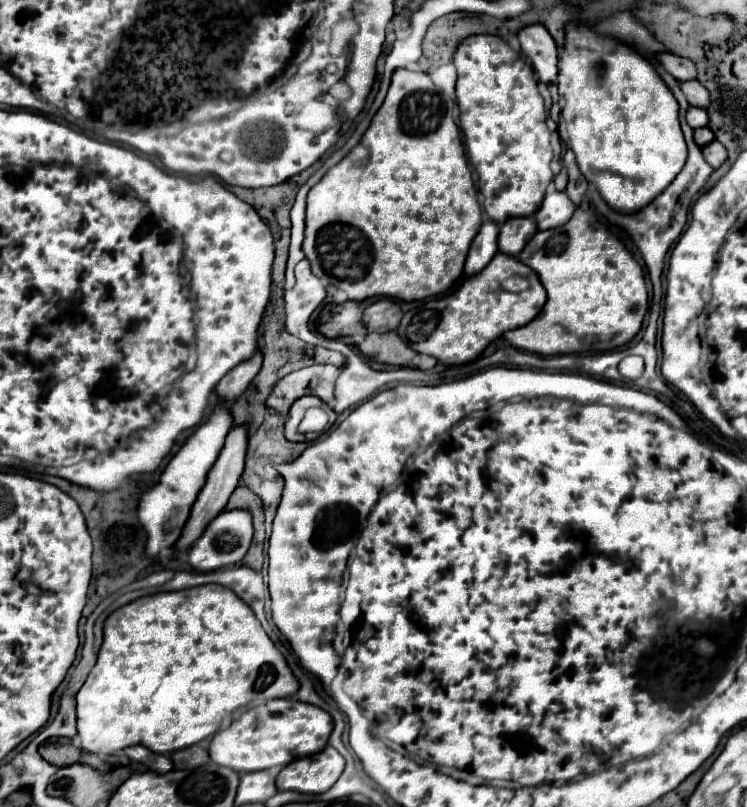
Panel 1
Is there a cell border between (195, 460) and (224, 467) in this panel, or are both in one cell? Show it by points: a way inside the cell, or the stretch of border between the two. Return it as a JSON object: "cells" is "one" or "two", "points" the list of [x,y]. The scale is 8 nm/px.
{"cells":"two","points":[[179,538],[190,518],[190,511],[197,501],[198,495],[201,493],[206,481],[208,481],[207,476],[223,449],[227,434],[232,428]]}

